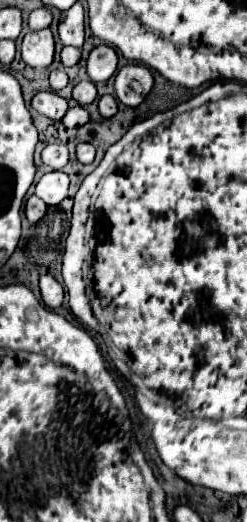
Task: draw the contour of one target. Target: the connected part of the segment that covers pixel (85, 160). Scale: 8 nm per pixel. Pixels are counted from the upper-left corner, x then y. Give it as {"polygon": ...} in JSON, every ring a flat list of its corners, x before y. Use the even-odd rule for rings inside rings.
{"polygon":[[82,142,82,144,76,146,76,158,78,158,78,162,82,162,82,164,90,164,90,162,94,160,94,154,96,154,96,150,94,150,94,146,88,144,88,142]]}

